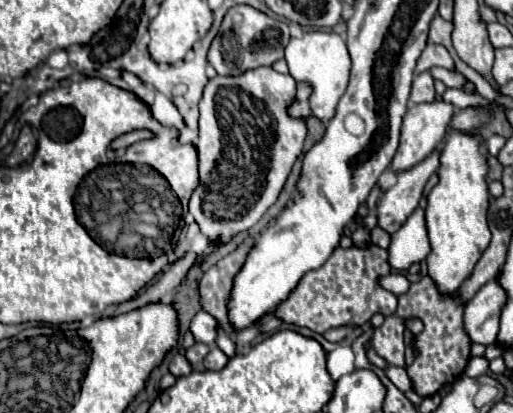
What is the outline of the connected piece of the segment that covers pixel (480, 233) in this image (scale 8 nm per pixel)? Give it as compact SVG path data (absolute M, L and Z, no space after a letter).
M461 132L447 134L441 148L441 168L439 184L427 196L427 230L431 240L431 254L427 256L427 274L433 280L439 294L457 298L463 282L473 274L475 264L487 250L491 232L487 226L487 164L485 156L479 154L479 136L469 136Z

